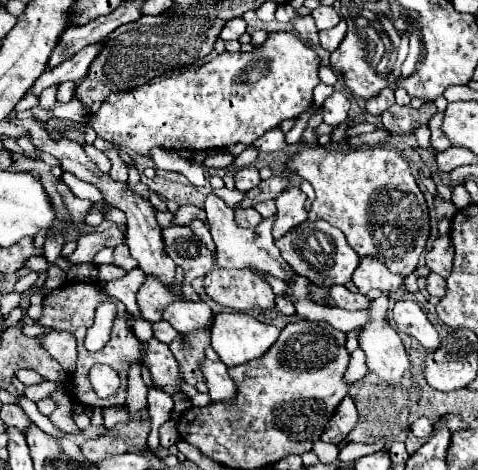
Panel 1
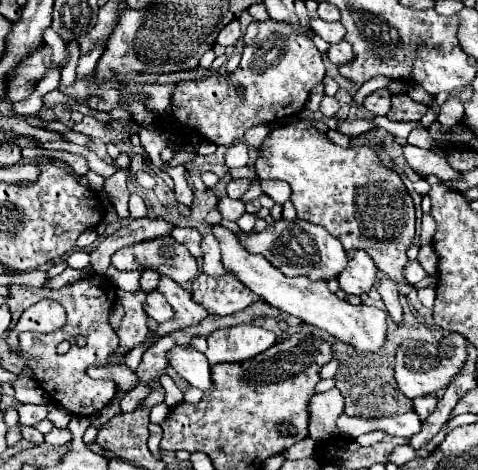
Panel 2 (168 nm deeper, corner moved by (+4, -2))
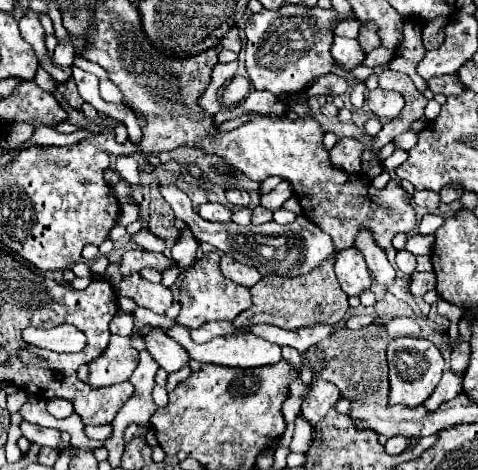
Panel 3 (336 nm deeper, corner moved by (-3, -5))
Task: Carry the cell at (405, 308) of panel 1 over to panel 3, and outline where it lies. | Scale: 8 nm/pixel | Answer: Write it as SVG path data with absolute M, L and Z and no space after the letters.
M361 231L359 237L357 237L357 243L355 247L365 255L365 261L367 261L367 267L369 271L373 273L375 281L383 287L391 287L395 283L395 269L391 267L391 263L387 261L387 255L383 249L379 249L375 245L375 241L371 239L371 233L369 231Z

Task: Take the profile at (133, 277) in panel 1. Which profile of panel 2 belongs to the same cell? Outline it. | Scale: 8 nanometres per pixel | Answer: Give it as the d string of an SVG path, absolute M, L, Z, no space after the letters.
M146 270L146 272L142 274L142 282L140 282L140 286L142 286L144 292L148 292L148 290L156 290L156 288L158 288L158 280L160 280L160 272Z

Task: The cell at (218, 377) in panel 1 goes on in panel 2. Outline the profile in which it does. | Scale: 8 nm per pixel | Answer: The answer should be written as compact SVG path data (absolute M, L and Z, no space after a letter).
M174 346L168 354L168 364L192 386L200 390L208 390L210 380L210 364L202 352L194 350L192 346Z

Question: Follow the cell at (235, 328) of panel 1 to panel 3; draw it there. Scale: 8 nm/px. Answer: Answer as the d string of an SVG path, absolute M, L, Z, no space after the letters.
M175 325L171 329L165 331L169 337L173 337L177 343L181 343L183 347L187 347L191 359L199 361L199 363L215 363L215 365L225 365L225 367L261 367L261 365L273 365L281 359L281 347L275 343L269 343L261 337L255 335L231 335L231 337L213 337L209 343L195 343L189 339L187 329L183 329L181 325Z

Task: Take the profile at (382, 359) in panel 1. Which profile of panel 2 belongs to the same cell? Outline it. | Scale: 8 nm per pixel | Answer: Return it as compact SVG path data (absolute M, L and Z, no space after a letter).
M218 224L212 226L212 234L220 240L220 248L222 248L222 254L224 254L224 266L228 266L228 270L232 270L232 274L236 278L240 278L240 282L244 282L254 294L264 298L268 304L284 310L286 314L292 314L292 316L300 318L306 324L312 324L316 328L326 330L334 338L338 338L338 340L342 340L346 344L352 344L358 350L376 352L384 344L384 338L386 338L386 312L382 312L380 308L366 306L366 304L352 306L346 300L332 294L324 280L314 282L310 278L300 278L300 276L298 278L288 278L288 276L280 274L280 270L270 266L266 258L260 258L258 254L248 254L240 246L240 242L236 242L234 234L230 230L218 226Z

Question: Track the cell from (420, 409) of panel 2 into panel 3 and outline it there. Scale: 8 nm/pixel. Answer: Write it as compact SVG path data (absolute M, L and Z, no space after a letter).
M445 371L441 381L439 381L439 385L435 387L431 397L423 405L425 405L425 409L435 411L443 401L449 401L455 395L459 395L459 391L461 391L461 379L457 379L451 371Z

